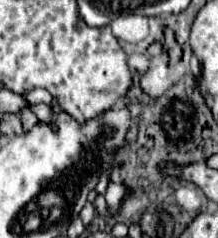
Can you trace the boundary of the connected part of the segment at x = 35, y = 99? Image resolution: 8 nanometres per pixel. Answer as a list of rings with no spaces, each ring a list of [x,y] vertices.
[[[33,89],[31,93],[27,93],[27,95],[25,95],[25,99],[29,101],[29,105],[45,103],[47,107],[51,107],[51,101],[53,101],[53,97],[51,97],[51,93],[49,93],[47,89]]]

